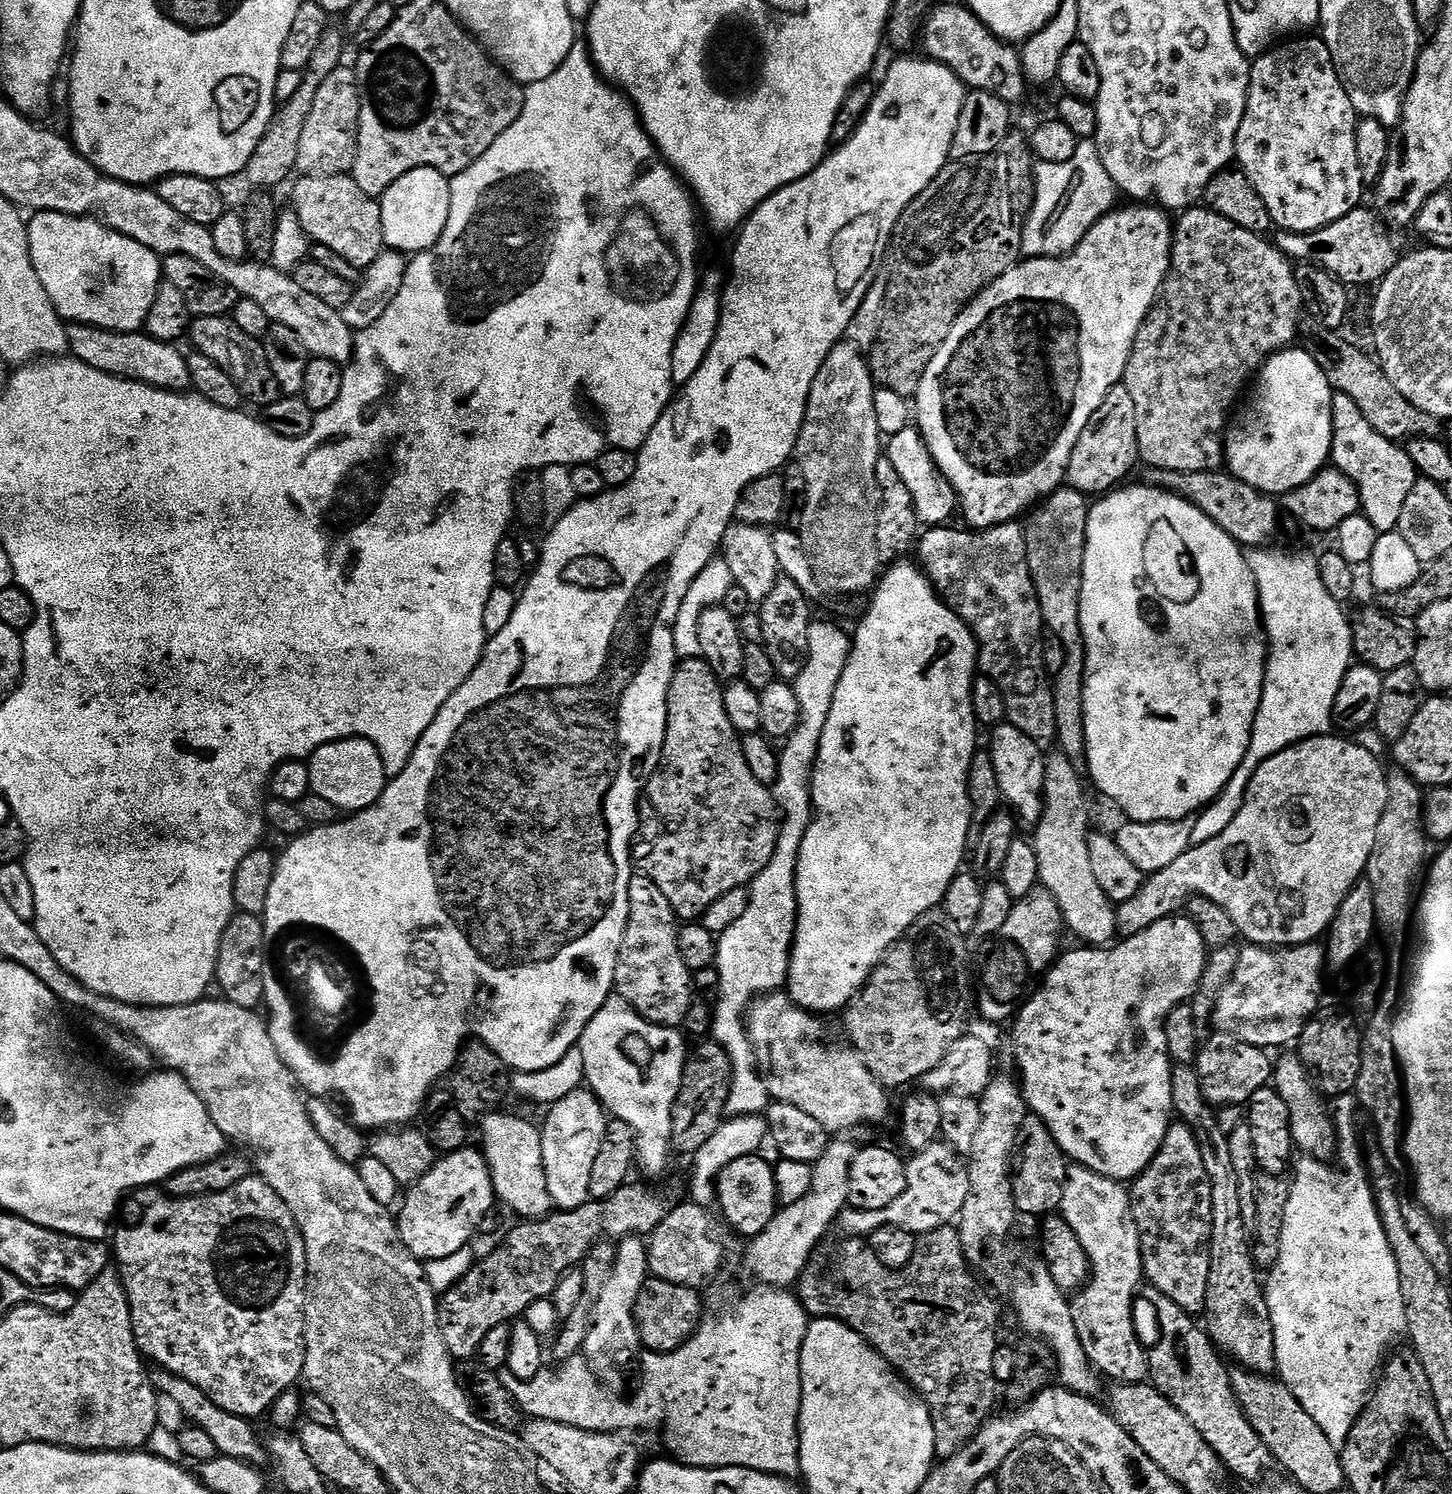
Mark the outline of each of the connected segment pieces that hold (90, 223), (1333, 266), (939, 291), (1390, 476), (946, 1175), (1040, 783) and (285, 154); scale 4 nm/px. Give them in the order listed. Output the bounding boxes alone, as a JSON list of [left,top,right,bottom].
[[27,212,162,332],[1274,206,1398,286],[866,134,1034,394],[1330,392,1418,534],[838,1142,970,1238],[990,722,1045,826],[243,26,344,190]]

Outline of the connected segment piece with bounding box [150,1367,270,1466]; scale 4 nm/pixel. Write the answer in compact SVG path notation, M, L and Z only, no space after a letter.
M153 1367L150 1375L152 1386L157 1393L171 1398L182 1409L185 1421L193 1428L202 1429L214 1441L219 1455L238 1458L242 1462L257 1466L264 1466L264 1464L269 1463L270 1457L266 1451L265 1441L252 1429L253 1421L249 1417L235 1416L222 1410L222 1406L216 1405L207 1394L198 1390L198 1386L194 1386L194 1382L186 1382L186 1378L178 1378L164 1368Z

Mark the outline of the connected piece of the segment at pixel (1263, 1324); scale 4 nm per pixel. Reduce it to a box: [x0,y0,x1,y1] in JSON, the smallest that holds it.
[1171,1065,1276,1375]

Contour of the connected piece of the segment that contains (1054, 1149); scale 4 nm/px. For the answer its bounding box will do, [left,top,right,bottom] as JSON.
[1010,1114,1070,1218]

